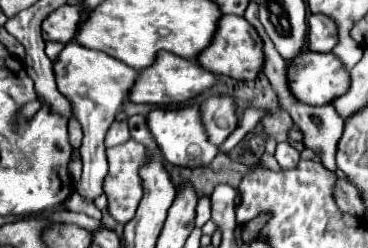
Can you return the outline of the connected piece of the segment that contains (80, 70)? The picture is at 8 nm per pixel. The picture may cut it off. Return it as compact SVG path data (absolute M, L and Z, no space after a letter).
M74 40L68 42L64 50L58 54L58 58L52 62L52 70L56 76L58 90L72 104L72 112L84 130L84 140L80 146L84 172L82 172L80 182L76 184L76 192L84 200L94 202L94 198L102 194L102 182L104 182L104 176L108 174L104 134L108 132L108 126L114 122L114 116L120 112L122 102L128 98L128 88L132 88L132 82L138 72L134 68L124 66L116 58L100 50L84 48Z

